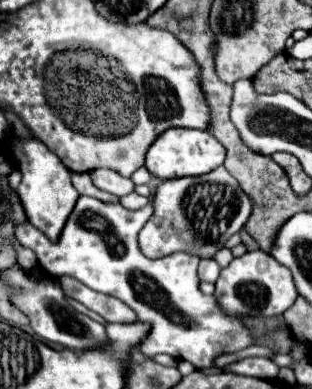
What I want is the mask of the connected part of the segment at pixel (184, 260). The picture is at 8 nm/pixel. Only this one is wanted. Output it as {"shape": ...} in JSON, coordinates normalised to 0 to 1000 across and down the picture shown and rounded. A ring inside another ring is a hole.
{"shape":[[[256,506],[179,625],[135,609],[96,573],[64,578],[51,609],[115,650],[128,686],[154,707],[231,707],[276,738],[404,779],[449,825],[481,835],[481,856],[449,887],[449,902],[474,918],[532,907],[609,928],[628,949],[654,949],[686,943],[686,923],[705,913],[814,887],[808,851],[763,815],[718,805],[692,763],[641,748],[641,661],[571,645],[526,666],[468,666],[449,650],[436,609],[487,548],[481,522],[442,542],[417,542],[385,522],[365,527],[301,506]]]}

